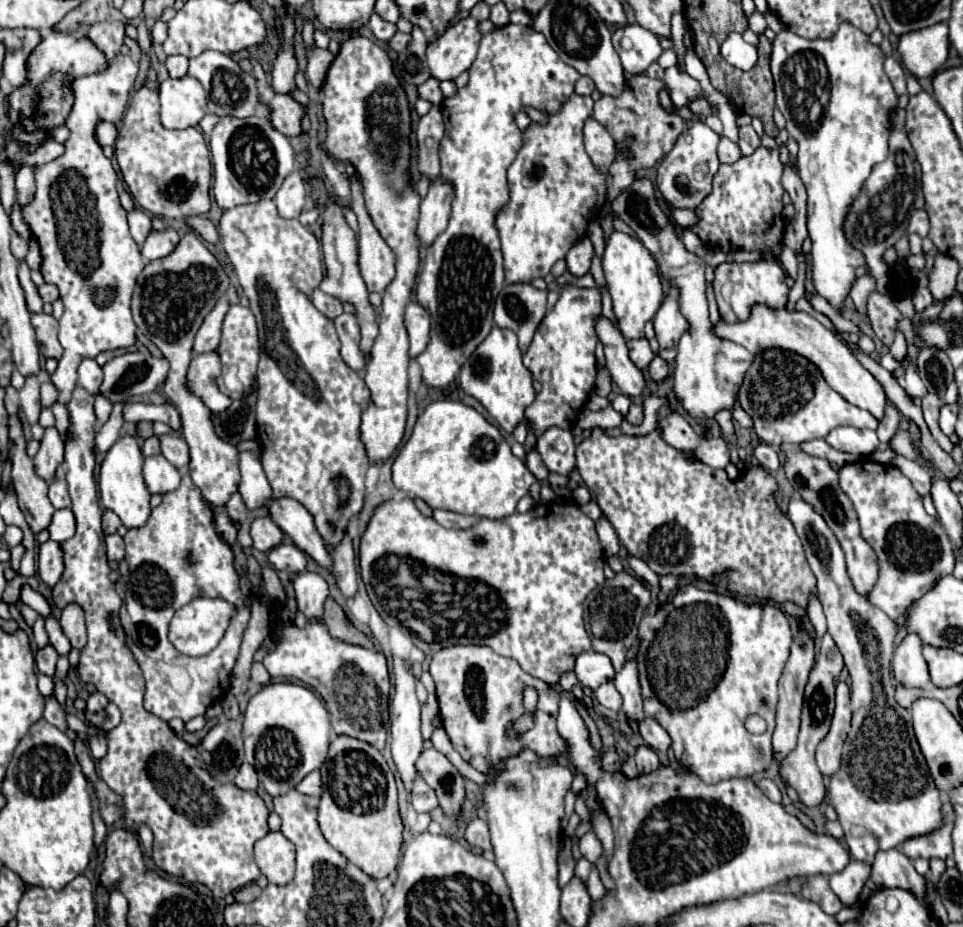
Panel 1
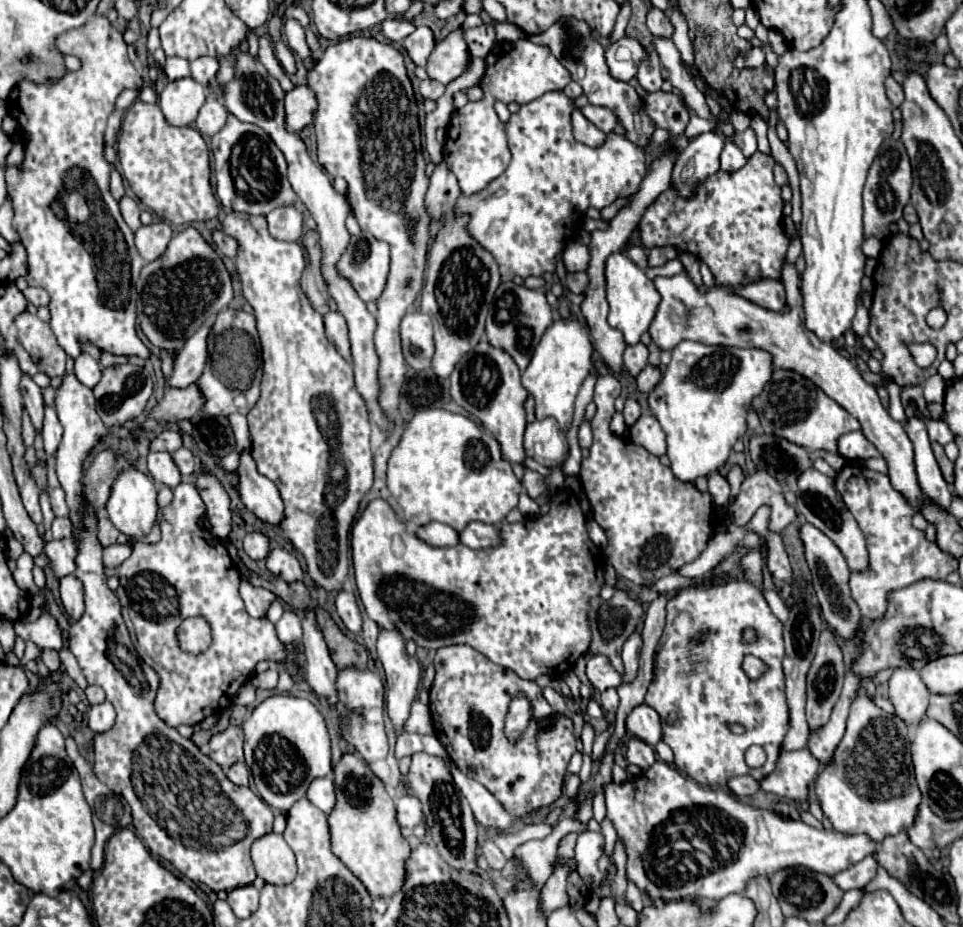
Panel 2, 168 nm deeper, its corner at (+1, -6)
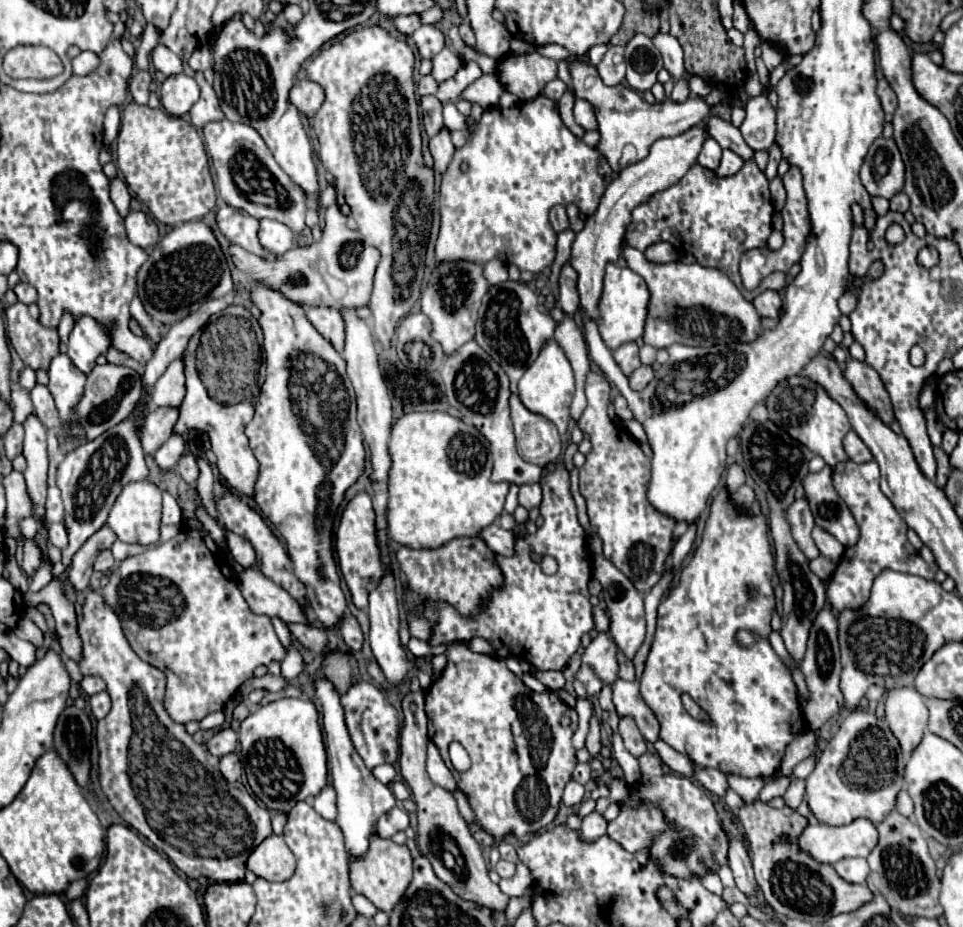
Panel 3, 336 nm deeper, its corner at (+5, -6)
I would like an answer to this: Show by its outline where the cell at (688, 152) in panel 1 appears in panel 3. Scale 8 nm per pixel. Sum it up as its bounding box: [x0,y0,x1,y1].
[698,137,722,169]

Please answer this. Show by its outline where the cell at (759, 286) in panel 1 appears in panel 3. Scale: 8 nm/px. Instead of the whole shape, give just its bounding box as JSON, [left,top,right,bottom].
[754,291,782,319]

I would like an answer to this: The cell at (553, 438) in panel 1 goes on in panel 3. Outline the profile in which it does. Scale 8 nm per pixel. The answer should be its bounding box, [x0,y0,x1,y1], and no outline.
[510,393,560,467]

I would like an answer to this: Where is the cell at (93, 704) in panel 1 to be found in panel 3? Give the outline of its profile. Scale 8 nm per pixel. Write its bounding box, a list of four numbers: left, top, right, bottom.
[80,675,106,695]

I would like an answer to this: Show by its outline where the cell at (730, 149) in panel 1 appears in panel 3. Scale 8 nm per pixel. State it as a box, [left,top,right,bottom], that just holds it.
[716,149,744,177]

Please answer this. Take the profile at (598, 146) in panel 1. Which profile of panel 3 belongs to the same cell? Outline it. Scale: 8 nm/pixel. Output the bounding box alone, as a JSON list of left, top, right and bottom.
[560,87,584,137]

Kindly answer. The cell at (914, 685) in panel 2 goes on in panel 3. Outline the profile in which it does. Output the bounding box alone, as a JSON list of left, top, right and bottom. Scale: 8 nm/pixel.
[886,687,928,753]

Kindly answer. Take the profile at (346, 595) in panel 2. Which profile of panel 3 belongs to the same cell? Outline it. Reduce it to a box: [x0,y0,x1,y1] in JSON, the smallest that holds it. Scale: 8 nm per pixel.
[340,613,364,653]

